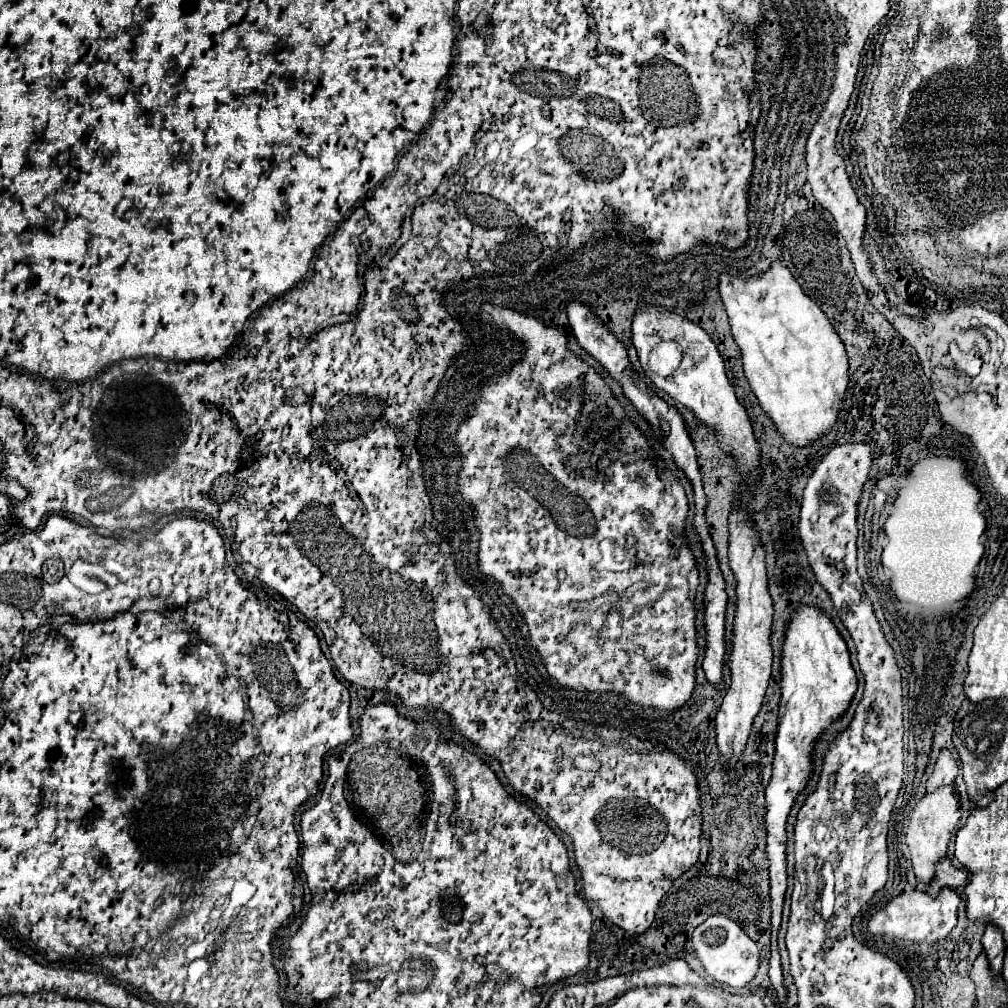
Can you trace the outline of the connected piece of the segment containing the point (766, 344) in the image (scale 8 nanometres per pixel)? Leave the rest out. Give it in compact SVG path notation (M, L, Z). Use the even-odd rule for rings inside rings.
M778 261L754 279L720 275L718 291L742 353L744 375L764 413L788 445L802 449L820 441L834 427L848 389L846 349L828 317Z

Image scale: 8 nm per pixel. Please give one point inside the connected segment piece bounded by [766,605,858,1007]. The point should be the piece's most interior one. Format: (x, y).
(818, 683)

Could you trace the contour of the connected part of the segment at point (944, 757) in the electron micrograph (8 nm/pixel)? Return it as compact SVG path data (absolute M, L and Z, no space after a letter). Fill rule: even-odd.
M942 749L936 763L934 763L934 771L926 781L926 789L938 789L940 785L952 785L956 775L958 775L956 761L952 759L948 749Z

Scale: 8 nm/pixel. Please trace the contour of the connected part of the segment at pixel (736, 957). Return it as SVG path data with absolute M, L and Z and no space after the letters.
M726 915L708 917L708 921L696 927L692 941L694 941L694 951L698 959L702 961L706 973L714 981L740 989L756 977L758 965L760 965L760 951L756 943L742 931L742 927L732 919L728 919Z

